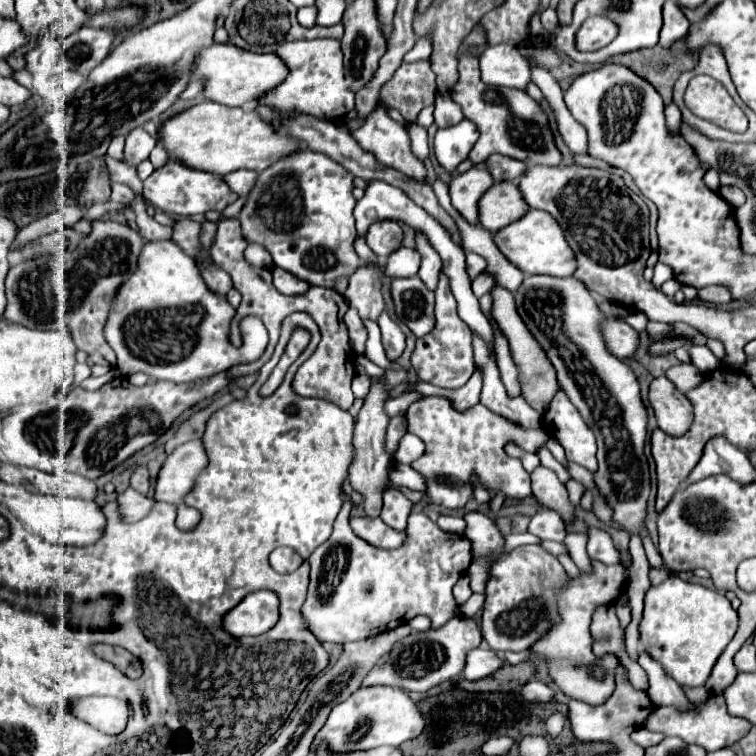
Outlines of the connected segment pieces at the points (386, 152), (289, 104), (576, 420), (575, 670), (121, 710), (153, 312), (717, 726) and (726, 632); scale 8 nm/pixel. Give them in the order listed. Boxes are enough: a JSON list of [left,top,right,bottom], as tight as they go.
[[353,101,425,181],[261,39,355,121],[543,389,597,471],[533,561,627,705],[71,697,129,735],[105,241,237,383],[645,693,751,751],[641,577,739,687]]

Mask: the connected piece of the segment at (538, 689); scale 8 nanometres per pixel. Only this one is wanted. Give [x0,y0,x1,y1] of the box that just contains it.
[519,679,555,703]

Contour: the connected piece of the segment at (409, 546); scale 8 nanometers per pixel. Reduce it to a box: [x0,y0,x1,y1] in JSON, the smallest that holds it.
[303,503,471,643]

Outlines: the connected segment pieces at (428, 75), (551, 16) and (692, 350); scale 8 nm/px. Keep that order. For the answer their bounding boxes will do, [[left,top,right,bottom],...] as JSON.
[[381,61,435,121],[539,7,559,33],[689,345,719,373]]

